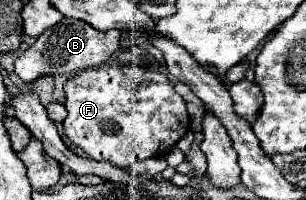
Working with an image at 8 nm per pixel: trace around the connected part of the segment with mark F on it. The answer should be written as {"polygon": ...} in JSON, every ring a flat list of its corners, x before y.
{"polygon":[[102,65,86,69,64,83,68,111,64,119,66,137,96,161,110,161,118,167,130,167,142,159,166,155,190,129,190,117,184,99,174,91,174,79,138,65]]}

